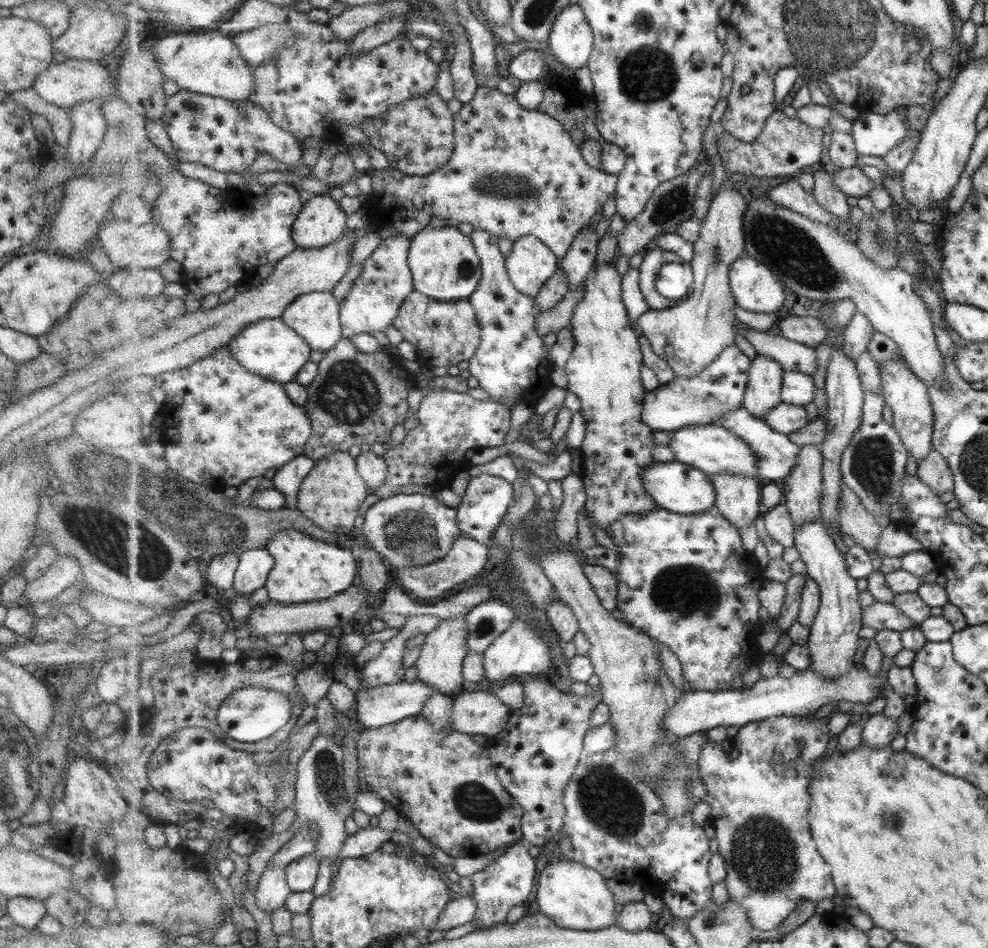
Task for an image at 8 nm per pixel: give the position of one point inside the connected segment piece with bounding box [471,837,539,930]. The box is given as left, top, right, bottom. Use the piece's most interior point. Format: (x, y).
(508, 881)

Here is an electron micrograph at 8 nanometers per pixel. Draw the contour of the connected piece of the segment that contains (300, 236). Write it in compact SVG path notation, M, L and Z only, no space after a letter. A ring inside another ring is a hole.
M323 193L305 203L293 227L298 248L323 248L347 232L347 214L335 198Z

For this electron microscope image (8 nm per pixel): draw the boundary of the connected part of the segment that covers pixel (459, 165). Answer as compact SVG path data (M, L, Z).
M481 87L477 91L474 100L463 104L462 109L455 115L454 127L456 147L452 159L444 167L436 170L435 173L427 177L408 176L392 166L373 172L373 176L370 177L372 179L372 191L368 195L367 201L367 216L372 228L379 229L387 224L387 226L395 227L399 231L398 234L408 236L412 240L418 232L423 231L425 227L429 227L431 217L436 216L447 220L447 226L449 227L457 227L461 222L469 222L473 227L484 228L492 235L509 238L513 242L527 235L535 235L539 240L549 245L553 254L562 259L567 254L569 247L572 246L573 241L578 237L580 230L589 225L593 220L593 216L605 206L605 202L609 202L611 198L616 200L617 184L620 183L619 176L609 175L607 172L592 168L588 161L585 160L580 147L575 144L575 140L571 138L571 134L559 120L539 110L524 109L520 102L517 101L516 93L507 96L507 94L499 92L499 90Z

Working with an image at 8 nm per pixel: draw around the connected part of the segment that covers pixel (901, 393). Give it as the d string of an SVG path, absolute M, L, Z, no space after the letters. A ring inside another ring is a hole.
M905 359L892 360L882 369L882 395L894 412L894 427L901 433L908 454L912 454L920 465L933 448L933 407L928 384L921 380Z

